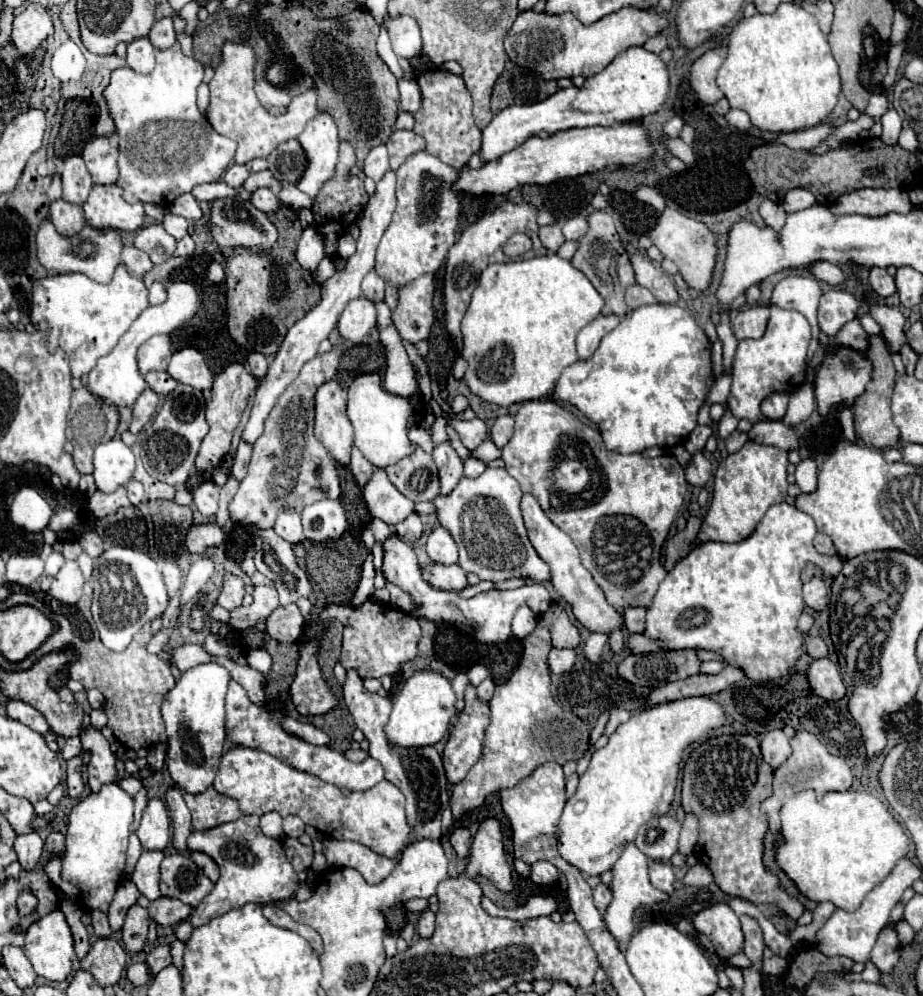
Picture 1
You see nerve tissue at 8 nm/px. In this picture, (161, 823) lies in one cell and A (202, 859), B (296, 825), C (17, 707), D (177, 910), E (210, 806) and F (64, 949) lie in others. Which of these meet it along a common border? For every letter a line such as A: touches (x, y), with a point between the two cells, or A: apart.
A: apart
B: apart
C: apart
D: apart
E: apart
F: apart

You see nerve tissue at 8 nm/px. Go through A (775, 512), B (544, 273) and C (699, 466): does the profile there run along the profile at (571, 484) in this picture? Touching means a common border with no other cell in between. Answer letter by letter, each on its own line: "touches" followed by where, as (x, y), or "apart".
A: touches (656, 591)
B: touches (532, 399)
C: touches (685, 478)

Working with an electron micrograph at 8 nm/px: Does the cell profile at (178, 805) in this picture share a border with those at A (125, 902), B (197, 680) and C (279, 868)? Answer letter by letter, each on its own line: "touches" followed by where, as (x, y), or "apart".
A: apart
B: touches (178, 788)
C: touches (187, 840)

